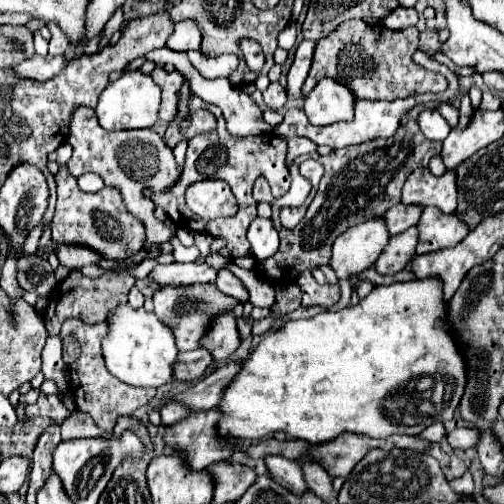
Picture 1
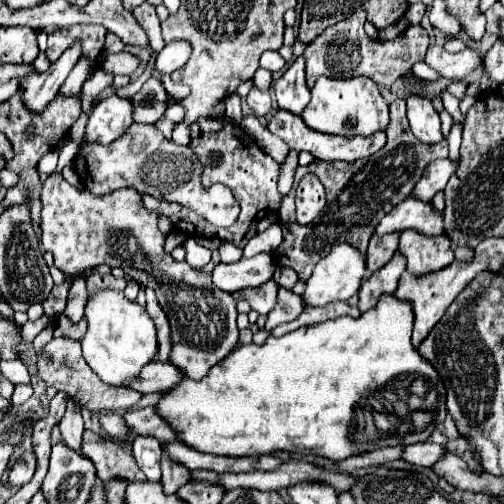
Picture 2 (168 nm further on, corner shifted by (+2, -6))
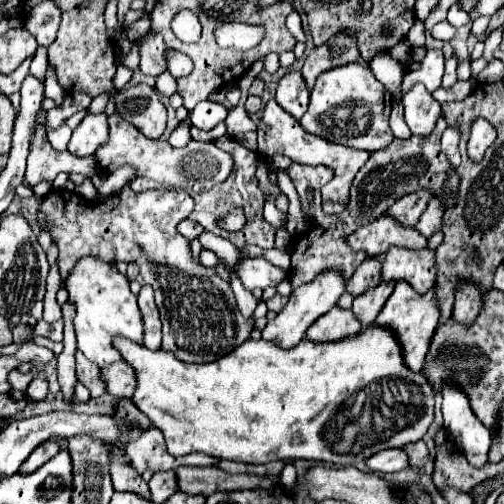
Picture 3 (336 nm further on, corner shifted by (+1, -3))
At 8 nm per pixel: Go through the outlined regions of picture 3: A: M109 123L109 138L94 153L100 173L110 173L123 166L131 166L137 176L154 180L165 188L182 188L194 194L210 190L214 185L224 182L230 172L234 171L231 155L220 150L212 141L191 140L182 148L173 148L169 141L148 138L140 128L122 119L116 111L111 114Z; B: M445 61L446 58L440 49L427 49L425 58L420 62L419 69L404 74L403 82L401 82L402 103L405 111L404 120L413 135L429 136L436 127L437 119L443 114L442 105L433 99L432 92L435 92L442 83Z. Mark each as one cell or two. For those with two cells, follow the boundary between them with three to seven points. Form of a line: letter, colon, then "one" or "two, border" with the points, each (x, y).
A: one
B: two, border (431, 93), (420, 82), (415, 83), (404, 95)

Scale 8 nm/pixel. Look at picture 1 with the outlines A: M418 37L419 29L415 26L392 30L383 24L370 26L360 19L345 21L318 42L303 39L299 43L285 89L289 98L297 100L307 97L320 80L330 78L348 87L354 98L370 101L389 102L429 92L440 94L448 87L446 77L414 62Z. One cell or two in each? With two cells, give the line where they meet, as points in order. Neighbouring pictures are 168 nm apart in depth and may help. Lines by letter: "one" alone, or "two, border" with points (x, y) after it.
A: two, border (317, 42), (314, 46), (310, 67), (301, 84), (300, 94), (302, 96)

